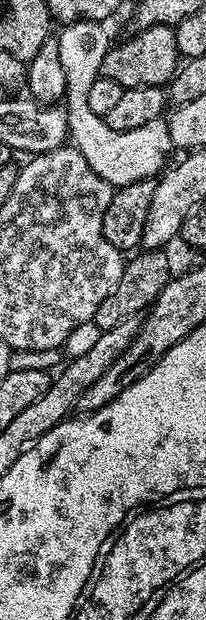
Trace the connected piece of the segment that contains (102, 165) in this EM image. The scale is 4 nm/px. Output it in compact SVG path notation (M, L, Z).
M69 22L61 25L59 29L60 34L55 35L55 40L59 44L59 55L62 56L62 69L66 72L66 92L62 99L62 107L68 117L68 138L71 145L75 146L78 152L82 152L82 156L86 156L86 164L90 164L90 168L94 168L94 172L98 172L98 176L102 176L102 180L106 180L114 188L134 184L138 180L147 178L155 179L169 165L168 153L173 153L174 150L167 121L163 117L158 117L150 120L150 124L146 124L142 128L115 130L110 128L110 124L104 122L101 115L90 112L90 100L88 99L90 84L94 84L94 80L98 77L98 71L108 51L110 39L108 39L107 32L104 31L105 27L99 22Z

